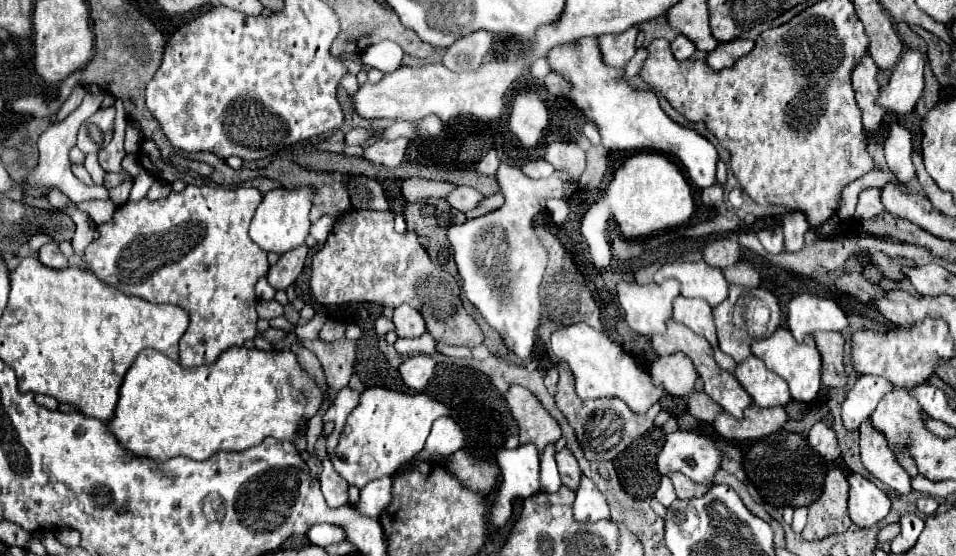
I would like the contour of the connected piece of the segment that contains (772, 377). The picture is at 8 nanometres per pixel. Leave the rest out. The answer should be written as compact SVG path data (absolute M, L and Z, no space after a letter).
M749 356L739 362L733 374L759 406L785 406L791 400L787 384L757 356Z

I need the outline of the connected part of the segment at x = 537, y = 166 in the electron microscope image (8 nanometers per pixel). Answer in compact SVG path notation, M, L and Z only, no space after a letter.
M529 160L521 166L521 170L529 178L547 178L555 172L555 168L551 164L547 164L545 160Z

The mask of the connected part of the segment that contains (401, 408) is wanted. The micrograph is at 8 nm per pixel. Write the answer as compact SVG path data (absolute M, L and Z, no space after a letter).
M367 388L361 394L359 406L351 412L345 428L335 446L335 454L329 460L339 476L343 476L351 486L363 488L367 482L395 472L399 466L407 464L417 452L423 450L435 418L447 414L447 406L433 400L427 394L409 396L403 392L387 388Z

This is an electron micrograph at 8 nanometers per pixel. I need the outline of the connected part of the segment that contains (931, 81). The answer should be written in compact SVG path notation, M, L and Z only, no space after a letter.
M929 64L925 66L925 88L923 88L923 94L921 94L921 100L917 102L915 110L921 114L921 118L939 102L939 82L937 78L933 76Z

